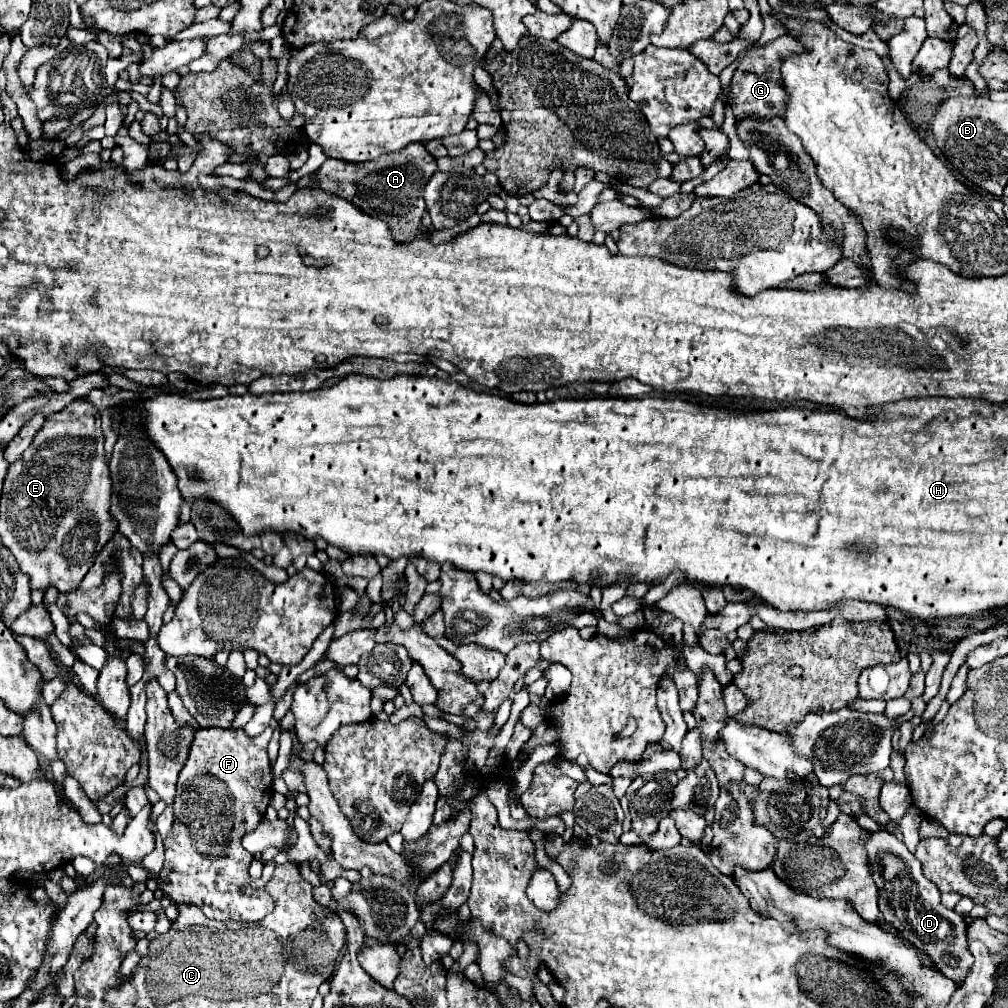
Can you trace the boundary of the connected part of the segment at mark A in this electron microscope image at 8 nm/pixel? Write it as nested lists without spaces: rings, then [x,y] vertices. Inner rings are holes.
[[[410,143],[406,149],[398,153],[382,155],[366,163],[326,159],[324,165],[316,171],[318,177],[316,187],[352,201],[362,211],[372,213],[374,217],[382,217],[390,225],[396,241],[410,241],[410,237],[414,237],[414,233],[420,229],[422,213],[426,209],[424,205],[426,181],[434,175],[436,169],[438,169],[436,159],[426,151],[426,147],[422,143]]]

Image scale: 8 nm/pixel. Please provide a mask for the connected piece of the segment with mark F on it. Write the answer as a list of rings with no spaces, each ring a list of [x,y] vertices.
[[[268,727],[262,735],[250,739],[242,729],[196,731],[188,761],[180,771],[180,779],[176,785],[176,797],[172,803],[174,823],[168,837],[164,839],[166,859],[164,859],[164,869],[160,873],[160,887],[176,905],[190,903],[200,907],[210,919],[238,921],[238,923],[260,921],[262,917],[266,917],[266,913],[272,911],[274,901],[266,893],[266,889],[250,885],[254,879],[250,877],[248,867],[254,857],[242,847],[242,837],[258,827],[274,795],[272,769],[266,753],[272,733],[274,729]]]

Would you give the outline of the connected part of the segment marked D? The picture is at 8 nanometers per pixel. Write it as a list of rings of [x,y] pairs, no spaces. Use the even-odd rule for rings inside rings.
[[[884,829],[872,833],[870,841],[866,843],[866,851],[868,859],[874,865],[872,877],[880,891],[880,917],[896,925],[904,933],[904,937],[912,941],[918,949],[924,949],[946,977],[962,983],[974,963],[974,957],[968,951],[966,923],[962,915],[942,905],[938,887],[924,877],[922,865],[892,833]]]

